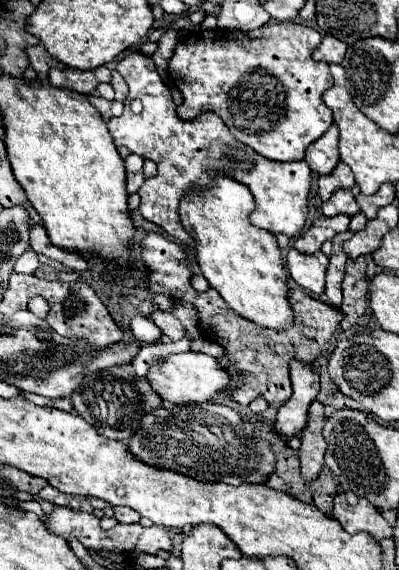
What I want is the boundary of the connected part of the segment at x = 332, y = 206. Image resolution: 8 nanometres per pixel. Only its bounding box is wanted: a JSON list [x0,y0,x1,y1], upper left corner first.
[323,191,359,217]

